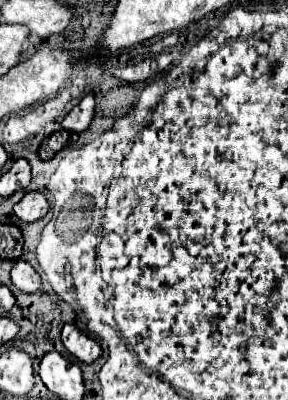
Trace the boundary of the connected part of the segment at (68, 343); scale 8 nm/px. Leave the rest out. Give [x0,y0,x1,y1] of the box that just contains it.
[61,324,101,364]

